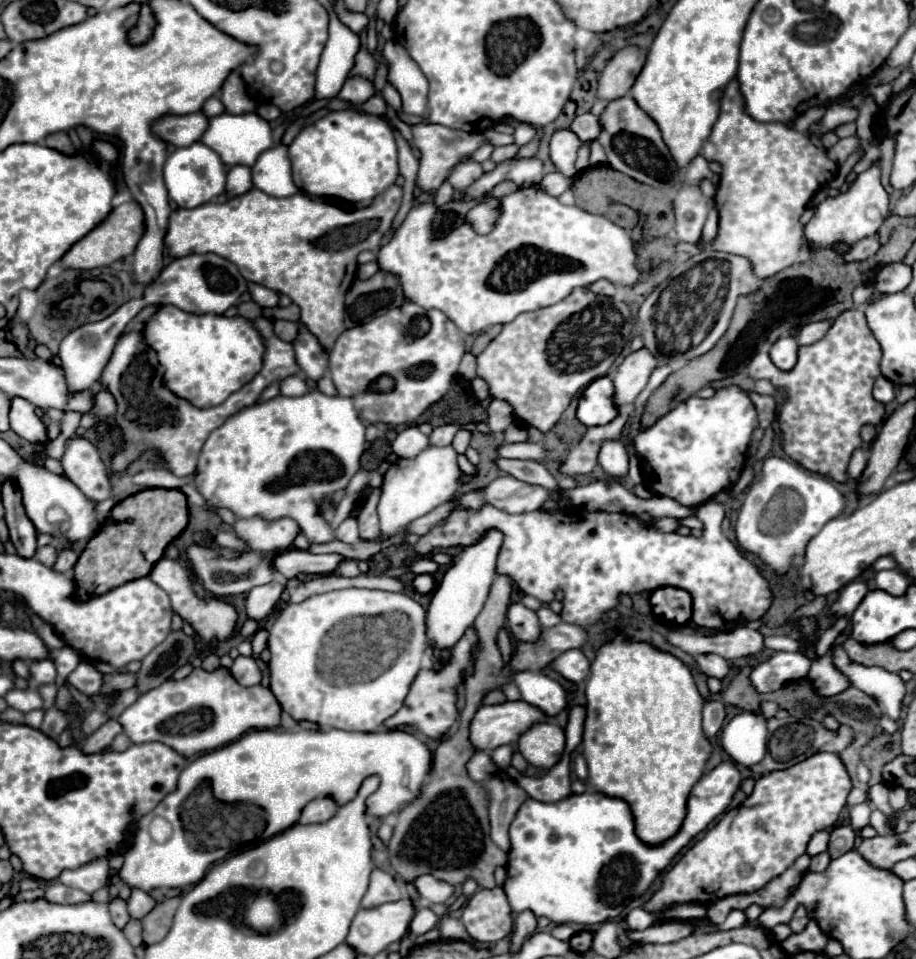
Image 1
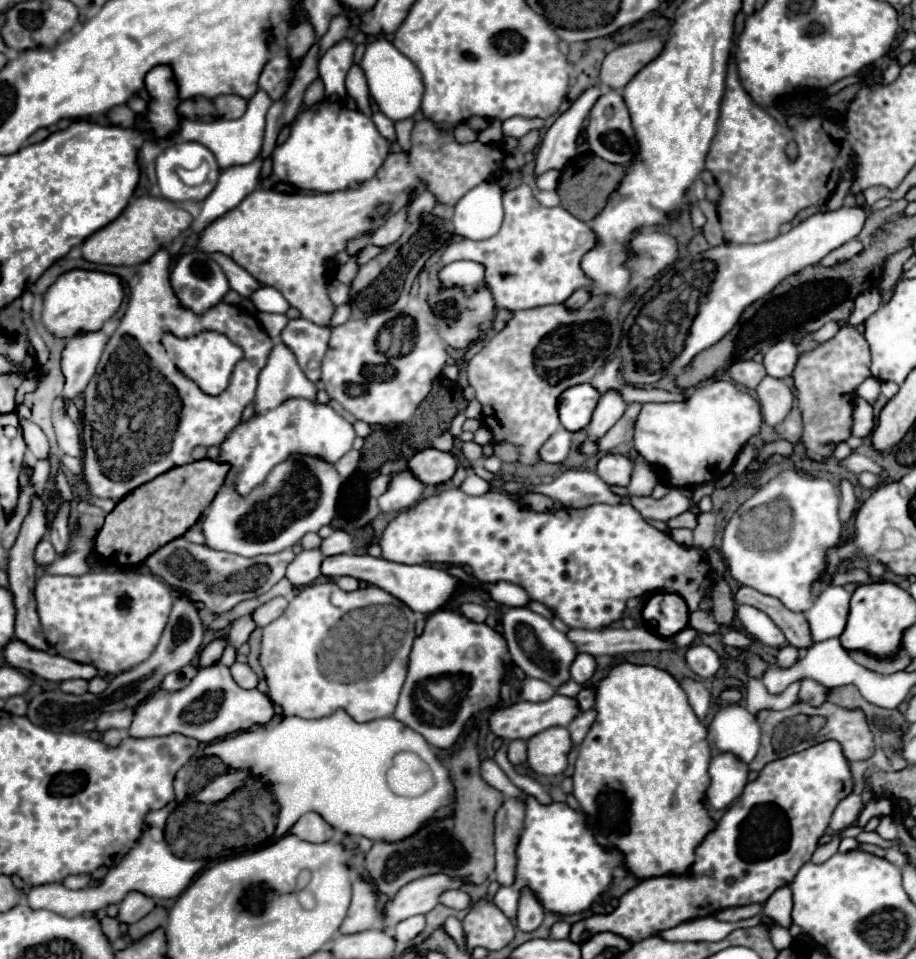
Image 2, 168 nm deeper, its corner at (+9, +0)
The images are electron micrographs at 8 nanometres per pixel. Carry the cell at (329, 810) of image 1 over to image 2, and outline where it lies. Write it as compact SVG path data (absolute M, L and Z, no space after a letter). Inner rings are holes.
M310 812L310 814L304 814L296 824L294 828L290 830L294 836L298 836L300 840L306 840L306 842L314 842L314 844L322 844L326 840L336 840L336 830L326 824L322 820L322 816Z

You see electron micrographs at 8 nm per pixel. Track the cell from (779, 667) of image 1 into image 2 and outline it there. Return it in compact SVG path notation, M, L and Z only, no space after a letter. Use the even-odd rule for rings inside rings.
M784 646L780 652L778 652L778 666L780 668L790 668L796 660L798 660L798 648L794 648L794 646Z

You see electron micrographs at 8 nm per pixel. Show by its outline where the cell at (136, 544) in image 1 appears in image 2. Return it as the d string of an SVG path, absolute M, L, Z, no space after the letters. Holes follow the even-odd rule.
M204 458L172 468L170 472L164 472L162 476L138 486L106 516L106 522L96 538L96 552L110 558L120 568L134 568L146 556L194 526L224 484L228 470L230 464L218 464L216 460Z

